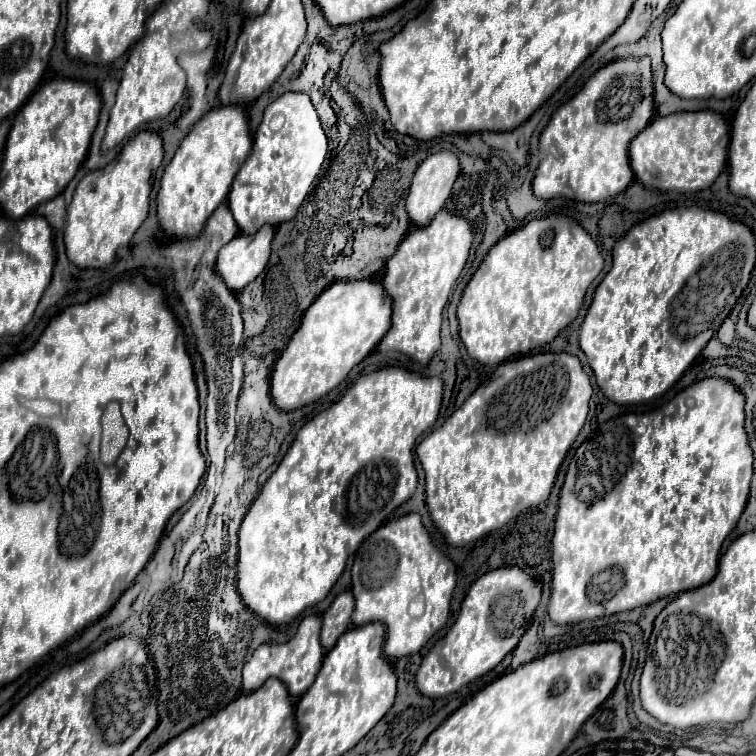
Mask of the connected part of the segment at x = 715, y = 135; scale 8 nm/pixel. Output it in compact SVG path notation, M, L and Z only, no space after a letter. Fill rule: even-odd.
M713 110L677 112L663 118L653 118L649 126L639 132L631 146L631 168L635 178L655 190L663 192L697 192L713 184L727 160L729 126L725 118Z

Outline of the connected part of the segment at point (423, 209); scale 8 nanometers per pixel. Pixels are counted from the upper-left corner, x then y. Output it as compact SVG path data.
M435 152L431 156L427 156L415 170L413 174L413 180L411 180L411 186L409 186L409 194L407 194L407 200L405 200L405 208L407 208L407 214L409 218L417 224L417 226L427 226L433 216L443 208L445 200L449 198L451 194L451 188L453 188L453 182L457 180L457 176L461 174L459 170L459 160L453 152Z

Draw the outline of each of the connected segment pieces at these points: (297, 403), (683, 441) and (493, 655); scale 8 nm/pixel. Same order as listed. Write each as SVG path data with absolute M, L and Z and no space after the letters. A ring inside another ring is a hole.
M341 280L329 284L319 298L305 310L301 318L301 326L291 336L289 344L285 346L283 354L277 358L273 372L271 372L271 398L277 408L281 410L297 410L301 406L307 406L321 396L325 396L329 390L333 390L341 380L347 378L353 366L357 366L385 336L385 330L389 330L391 322L391 308L393 300L389 294L385 294L381 282L377 280Z
M705 378L697 384L685 388L679 392L673 400L669 400L663 408L659 408L657 414L621 414L617 418L607 420L593 432L575 454L575 460L569 464L565 484L561 488L561 500L559 500L559 512L555 518L555 534L551 540L551 558L553 558L553 582L551 582L551 598L549 598L549 618L555 624L573 624L583 620L593 620L607 614L617 614L625 610L633 610L639 606L647 606L659 598L679 594L681 590L697 588L705 582L711 582L717 564L719 564L719 552L723 546L723 540L729 536L729 532L735 528L749 496L749 484L751 484L751 472L753 472L753 454L747 444L747 432L745 432L745 396L727 380L723 378Z
M517 566L497 568L475 580L447 636L435 642L417 670L417 688L431 698L449 696L493 670L519 642L541 600L541 584Z

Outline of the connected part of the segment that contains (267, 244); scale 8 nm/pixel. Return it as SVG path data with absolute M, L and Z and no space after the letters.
M263 226L253 236L239 234L219 250L215 272L233 292L243 290L265 270L271 256L273 234L273 226Z

